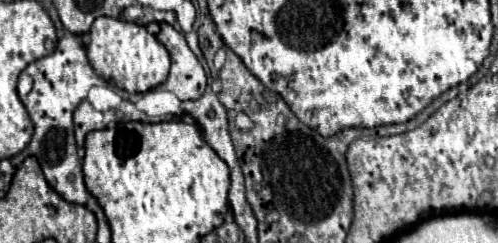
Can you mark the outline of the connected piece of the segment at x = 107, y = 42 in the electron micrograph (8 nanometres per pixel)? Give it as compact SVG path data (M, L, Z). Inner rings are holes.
M97 18L91 26L91 42L87 46L87 58L95 74L107 80L111 86L117 86L127 92L149 92L165 82L169 74L169 52L145 26L123 22L115 18Z

